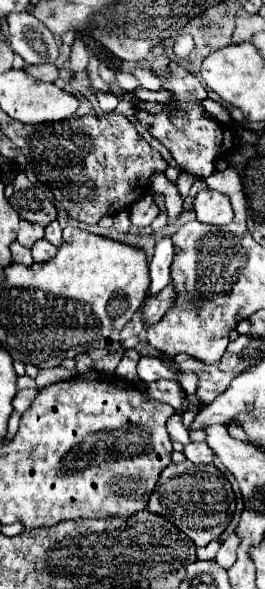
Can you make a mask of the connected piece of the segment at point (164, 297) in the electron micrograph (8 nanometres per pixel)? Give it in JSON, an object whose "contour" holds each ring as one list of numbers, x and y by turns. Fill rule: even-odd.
{"contour":[[169,283,157,297,147,297,145,307,143,307,143,319,145,319,145,323,147,325,157,323,171,309,171,305,175,303,175,299,177,299,177,291,175,291,173,283]]}

